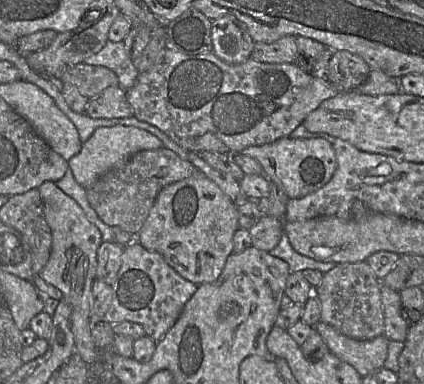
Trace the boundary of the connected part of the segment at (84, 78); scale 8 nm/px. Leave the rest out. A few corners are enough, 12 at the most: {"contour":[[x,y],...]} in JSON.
{"contour":[[85,63],[69,69],[61,81],[88,99],[119,85],[112,70]]}

